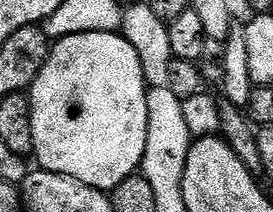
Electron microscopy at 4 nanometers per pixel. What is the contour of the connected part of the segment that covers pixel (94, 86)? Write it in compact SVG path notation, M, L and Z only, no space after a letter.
M101 31L100 33L76 33L57 40L50 48L48 61L44 61L44 69L36 77L36 81L30 86L30 108L32 109L32 137L34 138L34 155L39 159L41 170L52 173L64 173L68 177L76 177L76 181L84 181L84 185L92 185L104 192L111 192L120 181L135 174L142 166L144 157L144 145L148 141L148 94L144 69L140 65L140 57L136 57L136 49L122 34L117 31Z

